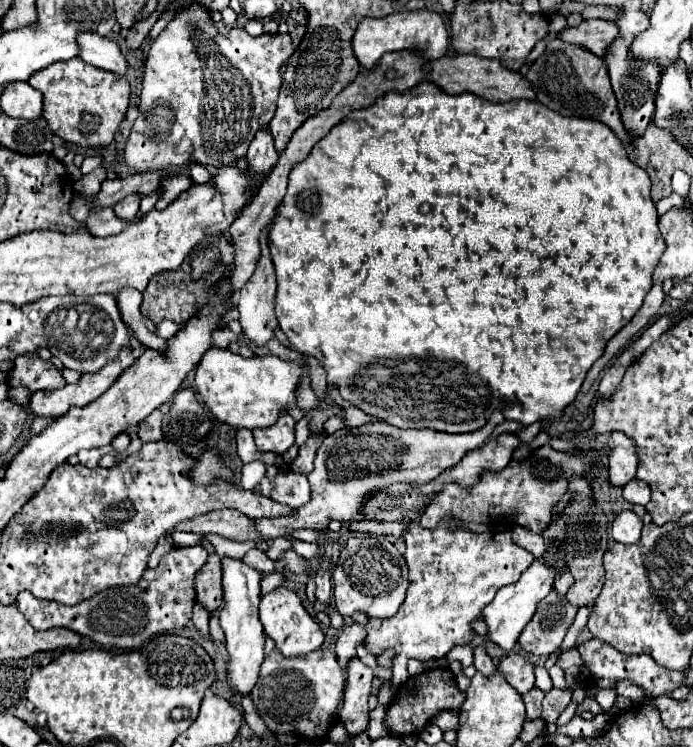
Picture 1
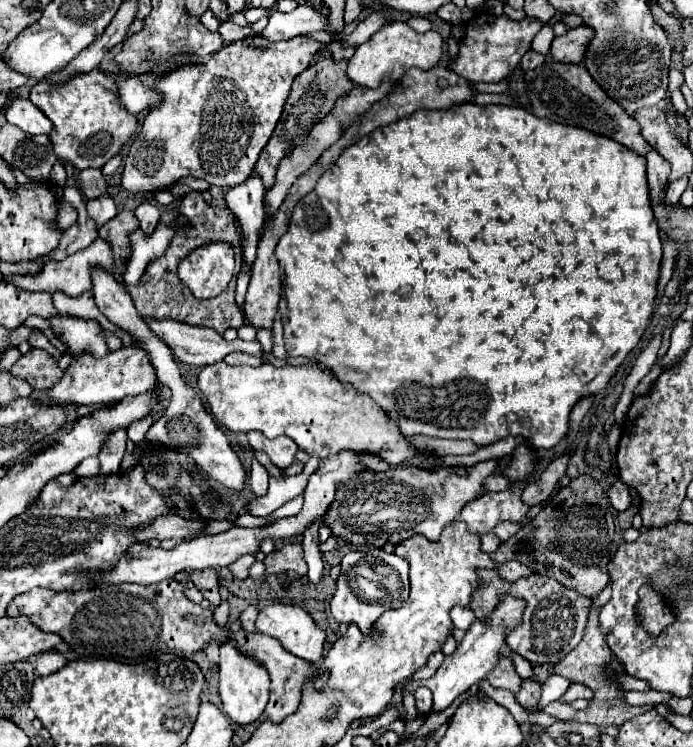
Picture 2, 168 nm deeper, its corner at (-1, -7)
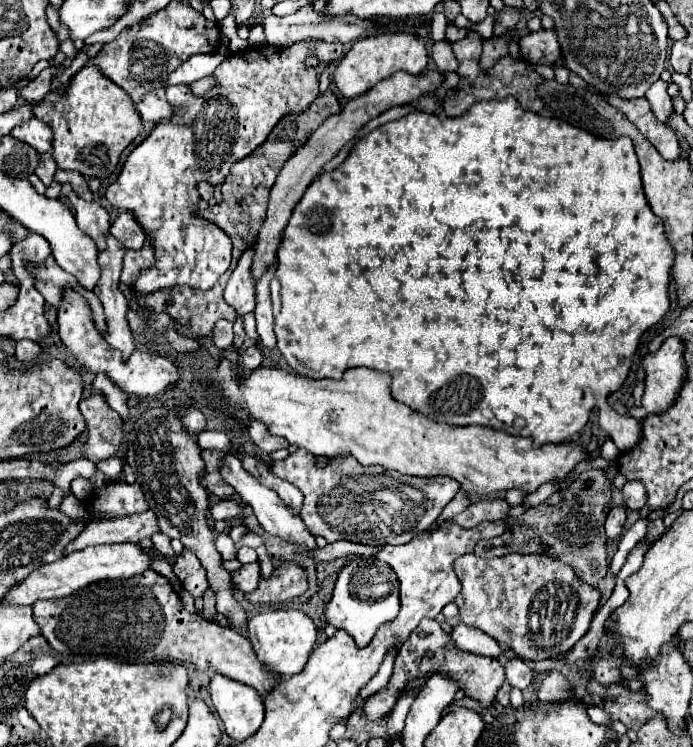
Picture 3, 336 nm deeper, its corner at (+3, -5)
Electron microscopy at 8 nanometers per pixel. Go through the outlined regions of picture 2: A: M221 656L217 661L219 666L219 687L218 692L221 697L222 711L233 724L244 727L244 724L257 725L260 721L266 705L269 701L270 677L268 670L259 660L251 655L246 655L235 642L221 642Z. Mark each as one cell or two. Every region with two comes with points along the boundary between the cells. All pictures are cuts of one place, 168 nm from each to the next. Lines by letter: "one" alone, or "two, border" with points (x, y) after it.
A: one

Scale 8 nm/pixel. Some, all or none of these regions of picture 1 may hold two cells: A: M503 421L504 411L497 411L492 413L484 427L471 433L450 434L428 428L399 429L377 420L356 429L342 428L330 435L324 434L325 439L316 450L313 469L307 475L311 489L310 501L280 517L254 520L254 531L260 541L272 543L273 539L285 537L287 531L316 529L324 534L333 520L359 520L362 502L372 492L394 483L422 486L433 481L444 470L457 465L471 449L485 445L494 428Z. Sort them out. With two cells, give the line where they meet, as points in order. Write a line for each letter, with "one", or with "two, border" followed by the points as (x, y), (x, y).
A: one

